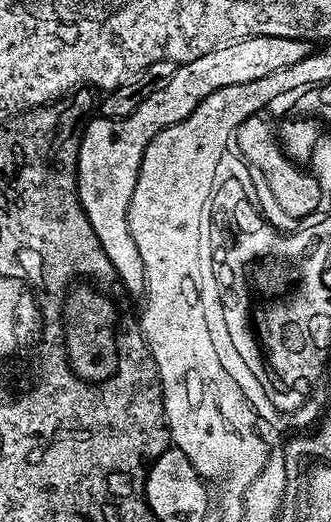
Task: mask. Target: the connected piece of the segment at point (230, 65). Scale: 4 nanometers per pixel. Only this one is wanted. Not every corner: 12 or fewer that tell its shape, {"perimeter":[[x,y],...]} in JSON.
{"perimeter":[[248,36],[179,65],[130,115],[83,125],[80,206],[125,292],[148,277],[128,225],[146,146],[222,86],[312,55]]}

